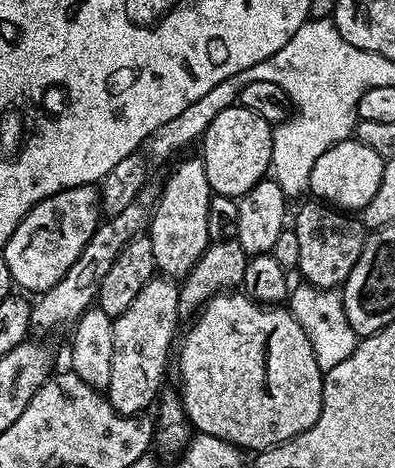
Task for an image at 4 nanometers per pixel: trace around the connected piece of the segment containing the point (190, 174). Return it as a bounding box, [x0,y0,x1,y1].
[149,159,212,277]

